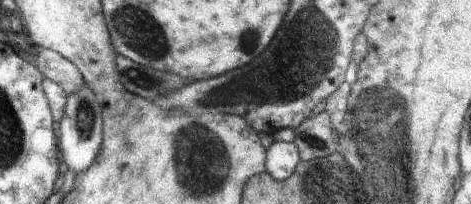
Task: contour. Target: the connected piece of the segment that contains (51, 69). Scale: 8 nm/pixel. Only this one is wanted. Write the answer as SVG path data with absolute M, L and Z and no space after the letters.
M35 49L33 62L42 75L59 84L67 95L75 92L84 83L78 68L54 50Z

